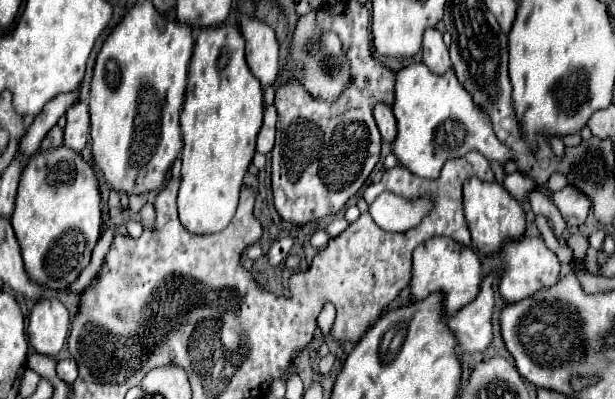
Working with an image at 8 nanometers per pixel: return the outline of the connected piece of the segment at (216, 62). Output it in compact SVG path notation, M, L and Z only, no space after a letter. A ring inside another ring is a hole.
M222 24L218 28L202 28L194 54L190 60L190 74L188 74L188 88L186 100L180 114L182 126L182 180L178 192L178 214L180 222L194 234L214 234L222 232L226 224L232 220L240 188L244 184L244 176L256 152L256 136L262 126L262 86L252 76L246 58L244 58L244 36L240 36L238 26Z

